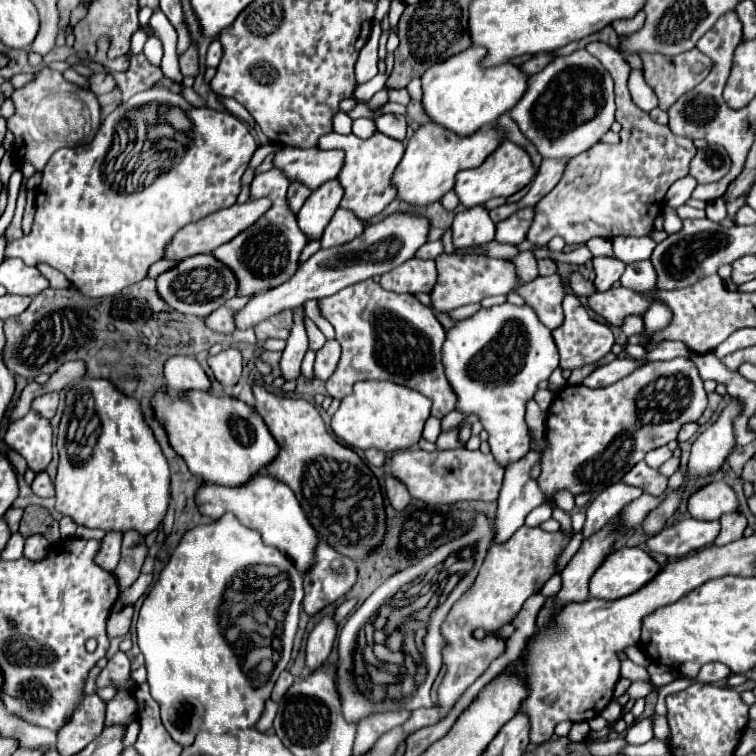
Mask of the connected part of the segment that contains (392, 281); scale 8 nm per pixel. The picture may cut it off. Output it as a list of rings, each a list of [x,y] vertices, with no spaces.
[[[412,257],[394,271],[382,275],[380,285],[394,293],[430,293],[436,285],[438,269],[434,259]]]

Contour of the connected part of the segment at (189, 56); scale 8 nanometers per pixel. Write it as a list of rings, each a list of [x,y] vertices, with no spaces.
[[[190,45],[182,55],[180,55],[180,69],[182,75],[186,77],[196,77],[198,69],[200,69],[200,57],[198,57],[198,49],[194,45]]]

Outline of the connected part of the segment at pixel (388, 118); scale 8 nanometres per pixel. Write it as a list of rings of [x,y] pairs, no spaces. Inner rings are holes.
[[[386,113],[386,115],[380,115],[376,119],[376,125],[378,125],[378,131],[392,137],[392,139],[398,139],[402,141],[406,137],[406,119],[402,115],[392,115],[392,113]]]

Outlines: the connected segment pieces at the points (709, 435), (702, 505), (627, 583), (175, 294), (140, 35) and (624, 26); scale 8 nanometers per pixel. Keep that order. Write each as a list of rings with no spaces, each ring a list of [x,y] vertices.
[[[732,399],[732,403],[722,411],[718,421],[704,429],[694,441],[688,461],[688,473],[692,479],[708,477],[710,473],[720,469],[724,459],[728,459],[728,455],[736,447],[732,419],[740,413],[740,409],[740,399]]]
[[[712,481],[694,491],[688,497],[688,513],[694,519],[714,521],[720,519],[722,513],[738,511],[736,493],[724,481]]]
[[[622,547],[606,555],[590,577],[590,595],[596,599],[626,597],[644,587],[660,565],[640,547]]]
[[[214,255],[186,257],[180,265],[162,273],[156,281],[158,281],[160,297],[172,309],[180,313],[198,315],[198,317],[208,317],[212,311],[222,307],[228,299],[236,297],[236,291],[238,291],[238,279],[228,269],[228,265],[222,265]]]
[[[139,29],[134,33],[131,39],[131,49],[132,54],[139,54],[142,52],[144,44],[148,40],[148,35],[143,29]]]
[[[640,11],[636,17],[616,21],[612,27],[614,27],[614,31],[616,31],[620,37],[628,37],[630,33],[636,33],[636,31],[644,25],[644,19],[646,19],[646,15],[644,15],[644,11]]]

